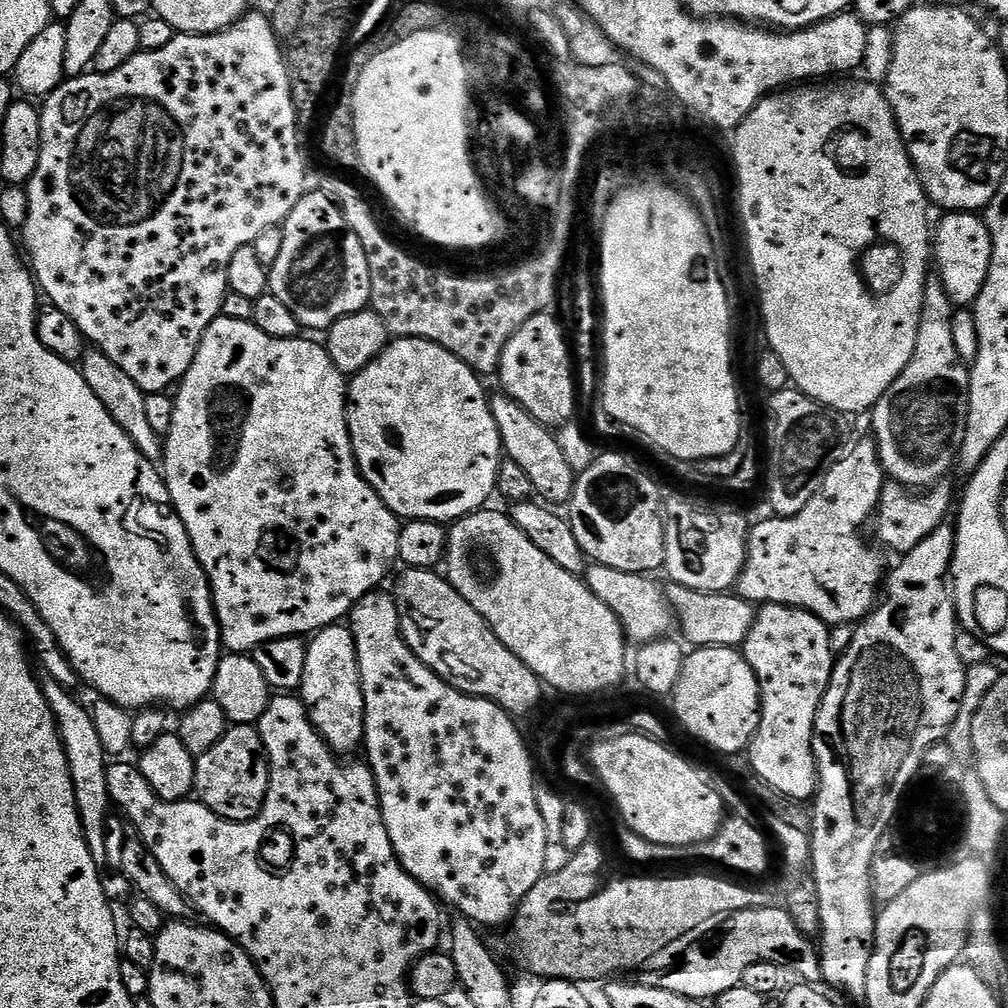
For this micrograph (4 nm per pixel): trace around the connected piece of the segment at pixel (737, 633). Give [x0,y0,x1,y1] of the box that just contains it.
[666,583,757,648]

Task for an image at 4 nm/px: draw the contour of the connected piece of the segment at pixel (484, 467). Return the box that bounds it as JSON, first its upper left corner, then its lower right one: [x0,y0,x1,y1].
[348,338,502,522]

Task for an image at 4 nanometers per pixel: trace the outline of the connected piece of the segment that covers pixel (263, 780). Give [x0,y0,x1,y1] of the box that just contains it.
[194,724,269,820]

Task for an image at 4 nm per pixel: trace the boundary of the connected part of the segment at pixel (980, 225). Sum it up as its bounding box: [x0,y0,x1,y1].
[934,212,992,305]

